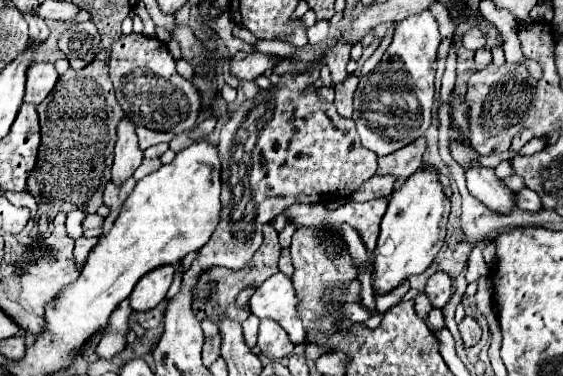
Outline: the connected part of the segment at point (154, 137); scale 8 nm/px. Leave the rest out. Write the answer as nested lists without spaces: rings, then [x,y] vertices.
[[[137,128],[137,136],[139,136],[139,148],[141,150],[147,150],[149,146],[153,144],[159,144],[159,142],[171,142],[171,136],[165,136],[165,132],[153,132],[153,130],[147,130],[147,128]]]

